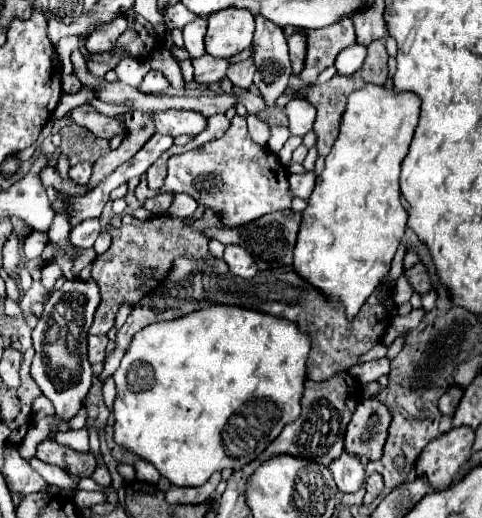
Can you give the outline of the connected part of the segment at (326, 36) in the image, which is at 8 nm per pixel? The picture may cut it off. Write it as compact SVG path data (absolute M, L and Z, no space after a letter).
M342 16L338 24L326 26L322 30L302 30L306 34L306 62L304 70L298 74L298 78L306 84L314 84L314 80L320 76L320 72L334 64L336 56L352 46L356 42L354 36L354 24L348 16Z

